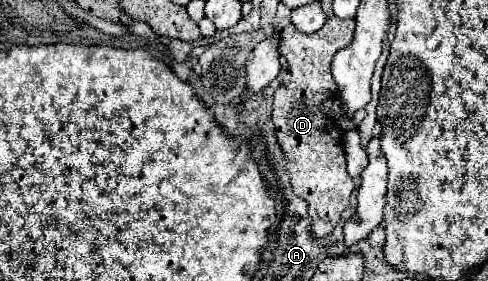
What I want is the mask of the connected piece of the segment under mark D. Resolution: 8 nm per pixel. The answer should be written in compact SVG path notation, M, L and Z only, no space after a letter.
M330 17L324 29L304 35L294 25L282 29L282 57L290 65L290 81L284 81L274 91L274 111L272 121L276 125L276 139L284 151L286 171L290 175L290 185L294 195L308 203L310 213L310 233L322 239L334 231L340 221L342 211L348 207L354 183L346 173L346 161L342 153L342 129L336 127L332 119L326 119L318 105L326 99L336 99L336 85L330 73L330 61L338 49L350 45L355 31L355 21L342 21Z

